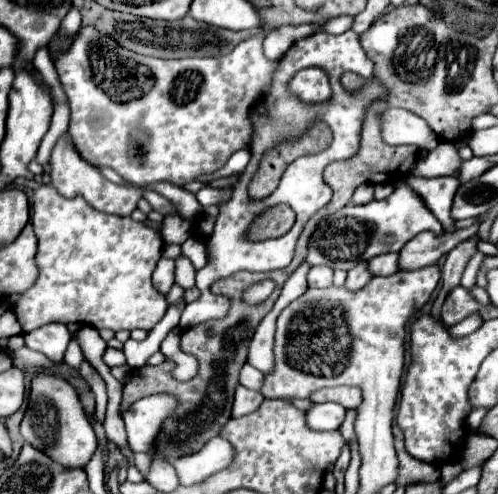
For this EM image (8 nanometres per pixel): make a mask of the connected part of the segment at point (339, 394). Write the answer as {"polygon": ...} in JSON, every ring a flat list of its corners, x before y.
{"polygon":[[328,387,328,389,320,389,316,393,312,393,310,397,314,403,326,403,326,401,334,401,344,405,346,409,356,409,362,403,362,391,358,387]]}

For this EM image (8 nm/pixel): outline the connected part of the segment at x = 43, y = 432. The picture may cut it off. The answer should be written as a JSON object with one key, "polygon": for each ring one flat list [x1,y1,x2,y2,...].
{"polygon":[[40,371,32,377,28,409,20,423,20,433,28,443,32,443,32,447,52,455,56,463,72,469,84,469,96,451,96,435,82,409,76,389,66,379,52,375,50,371]]}

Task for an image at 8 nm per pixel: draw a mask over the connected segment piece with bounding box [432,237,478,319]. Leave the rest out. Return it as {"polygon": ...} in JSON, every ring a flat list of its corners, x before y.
{"polygon":[[478,237,460,243,460,247,452,249,452,251,448,253,448,257,446,257,446,263,444,263,444,267,442,267,442,283,444,283,444,285,442,285,442,291,440,291,438,299,436,299,434,305,432,305,432,315,434,315,436,319,440,319,440,311,442,311,442,303,444,303,444,299,446,299,446,295,448,295,454,287,460,285,460,279,462,279,462,271,464,271,464,267,466,267,466,261,468,261,470,255,476,251,476,239,478,239]]}

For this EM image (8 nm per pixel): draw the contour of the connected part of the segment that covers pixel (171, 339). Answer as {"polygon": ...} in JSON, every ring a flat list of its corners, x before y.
{"polygon":[[174,327,168,335,166,335,166,339,162,341,162,345,160,345,160,353,166,357,166,359,170,359,170,361,176,361,178,359,178,355,180,355,180,327]]}

